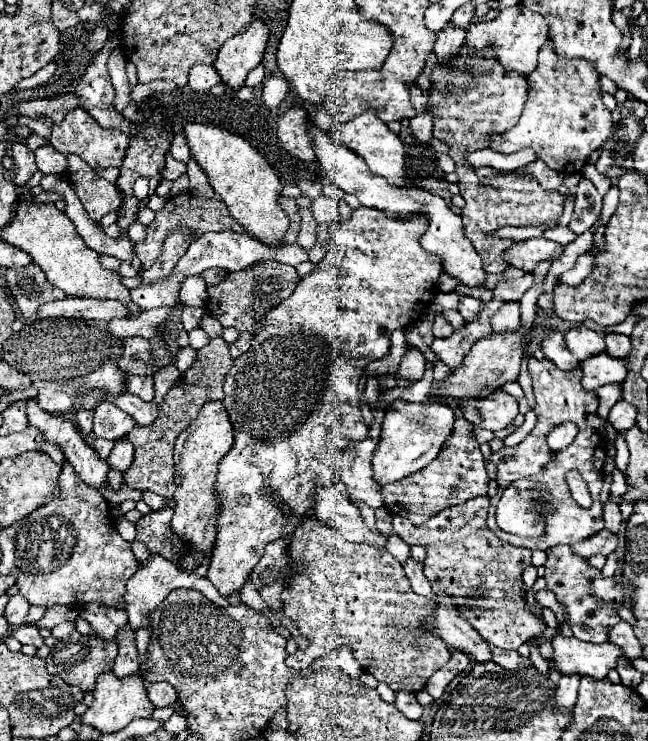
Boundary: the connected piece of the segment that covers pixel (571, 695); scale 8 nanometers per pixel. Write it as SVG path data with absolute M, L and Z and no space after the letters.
M561 677L559 687L557 687L557 695L555 695L555 705L557 707L565 707L569 711L573 709L575 701L577 701L579 679L581 677Z

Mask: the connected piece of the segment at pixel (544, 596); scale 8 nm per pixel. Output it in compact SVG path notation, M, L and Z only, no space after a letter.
M545 588L536 594L536 599L542 606L547 607L554 612L559 627L561 627L564 620L563 610L556 600L554 593Z

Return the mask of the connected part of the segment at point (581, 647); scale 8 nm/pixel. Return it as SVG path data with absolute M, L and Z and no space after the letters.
M561 633L553 639L553 661L561 675L577 671L579 675L605 679L611 669L617 669L621 657L625 657L625 653L609 641L595 645Z

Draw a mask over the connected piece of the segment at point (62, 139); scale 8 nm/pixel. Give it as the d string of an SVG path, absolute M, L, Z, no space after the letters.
M77 107L67 113L67 117L61 125L53 125L53 135L51 135L49 143L53 143L53 147L63 155L67 155L67 153L79 155L93 169L107 169L107 167L121 167L121 161L127 153L129 137L117 129L107 131L107 129L99 127L99 123L95 123L87 111Z

